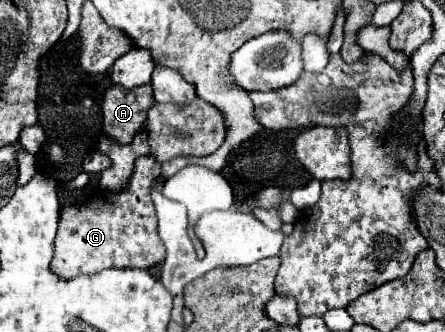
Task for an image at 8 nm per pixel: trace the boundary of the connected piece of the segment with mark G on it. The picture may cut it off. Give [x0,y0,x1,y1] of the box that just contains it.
[50,156,166,278]

